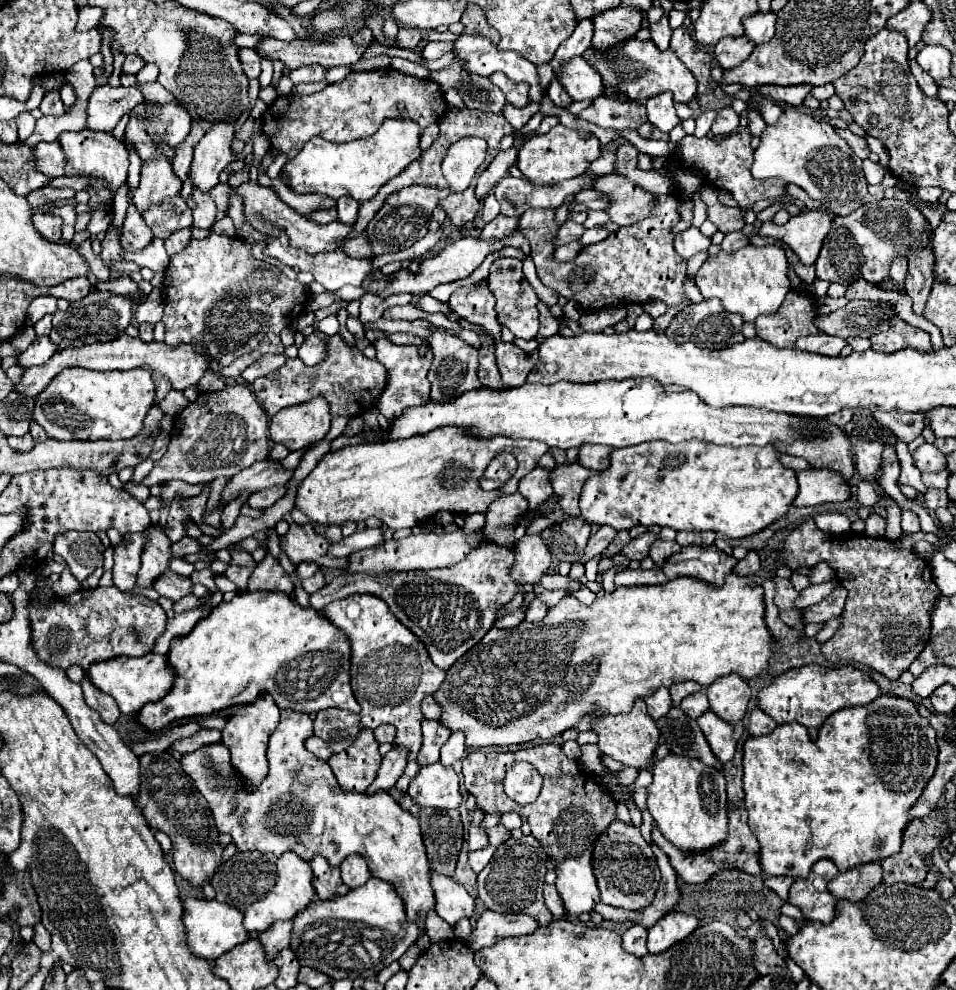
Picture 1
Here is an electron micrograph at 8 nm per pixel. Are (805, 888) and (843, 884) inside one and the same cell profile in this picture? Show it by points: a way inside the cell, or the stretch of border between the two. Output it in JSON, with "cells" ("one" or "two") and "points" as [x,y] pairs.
{"cells":"two","points":[[836,901],[832,893],[828,891],[828,883],[831,882],[831,880],[834,880],[839,875],[839,873]]}

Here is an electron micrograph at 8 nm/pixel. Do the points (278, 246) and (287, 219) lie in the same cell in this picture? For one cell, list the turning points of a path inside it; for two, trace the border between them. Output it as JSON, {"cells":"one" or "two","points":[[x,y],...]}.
{"cells":"two","points":[[265,236],[271,234],[279,235],[281,232],[284,232],[287,238],[289,238],[292,247],[306,251],[310,255],[334,251]]}

